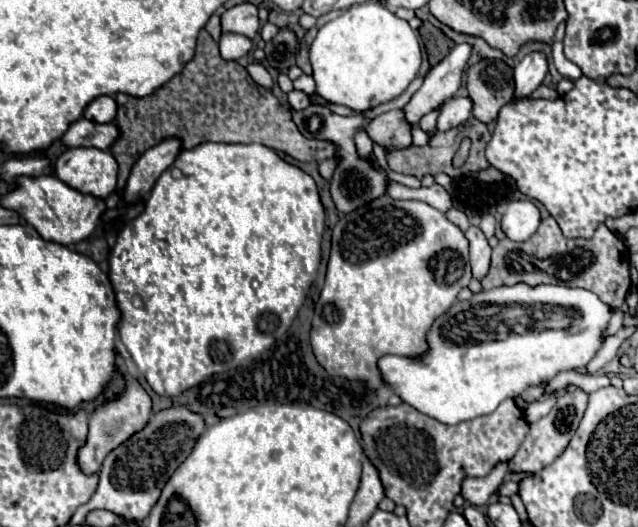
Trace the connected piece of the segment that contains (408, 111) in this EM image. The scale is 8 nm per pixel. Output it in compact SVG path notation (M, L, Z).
M460 44L426 74L424 84L418 88L418 92L414 92L414 96L402 108L404 120L410 124L410 128L416 128L424 114L440 108L446 100L454 96L454 92L460 88L462 72L468 58L470 58L470 46Z

